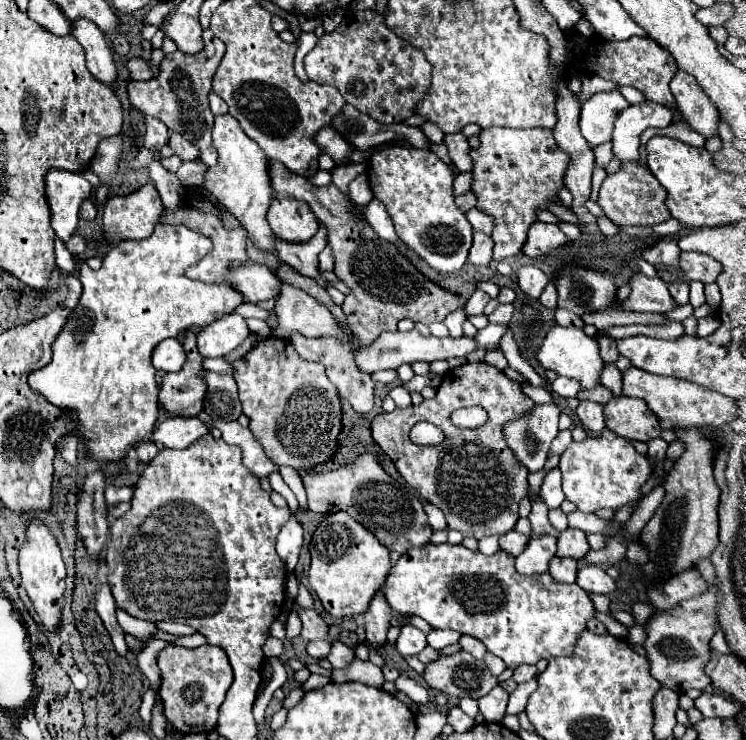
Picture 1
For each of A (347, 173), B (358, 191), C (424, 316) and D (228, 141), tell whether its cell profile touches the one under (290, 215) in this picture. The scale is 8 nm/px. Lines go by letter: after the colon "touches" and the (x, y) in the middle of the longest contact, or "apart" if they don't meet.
A: apart
B: apart
C: touches (303, 202)
D: touches (267, 219)

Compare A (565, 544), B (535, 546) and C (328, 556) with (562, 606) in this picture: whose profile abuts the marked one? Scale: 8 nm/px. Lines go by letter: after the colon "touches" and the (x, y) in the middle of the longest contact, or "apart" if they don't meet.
A: apart
B: touches (526, 574)
C: touches (386, 577)

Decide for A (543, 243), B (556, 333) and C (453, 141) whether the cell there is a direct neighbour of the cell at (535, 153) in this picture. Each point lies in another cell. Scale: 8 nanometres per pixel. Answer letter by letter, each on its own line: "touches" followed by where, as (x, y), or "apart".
A: touches (526, 235)
B: apart
C: touches (471, 159)

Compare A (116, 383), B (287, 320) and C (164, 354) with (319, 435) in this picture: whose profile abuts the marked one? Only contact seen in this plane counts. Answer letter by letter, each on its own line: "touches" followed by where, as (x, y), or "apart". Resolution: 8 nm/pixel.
A: apart
B: touches (279, 337)
C: apart

